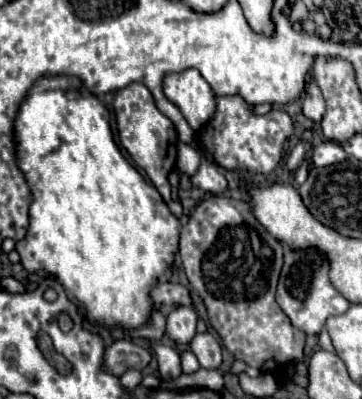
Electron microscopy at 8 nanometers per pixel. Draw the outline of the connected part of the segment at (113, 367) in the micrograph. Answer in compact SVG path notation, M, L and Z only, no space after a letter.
M120 339L114 341L104 355L104 367L106 371L114 373L114 375L122 375L126 369L134 367L134 369L144 369L148 363L152 361L152 355L148 349L136 347L132 341Z

